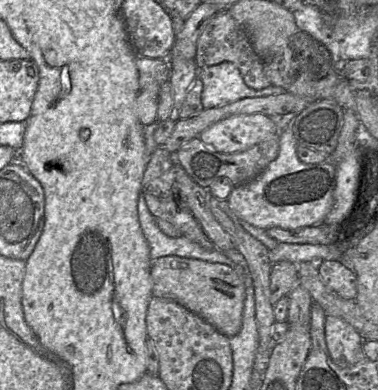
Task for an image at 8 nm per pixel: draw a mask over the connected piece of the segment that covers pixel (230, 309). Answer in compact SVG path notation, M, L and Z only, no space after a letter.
M165 256L152 262L150 274L152 296L177 302L227 337L239 333L246 290L244 281L231 267L198 259Z

